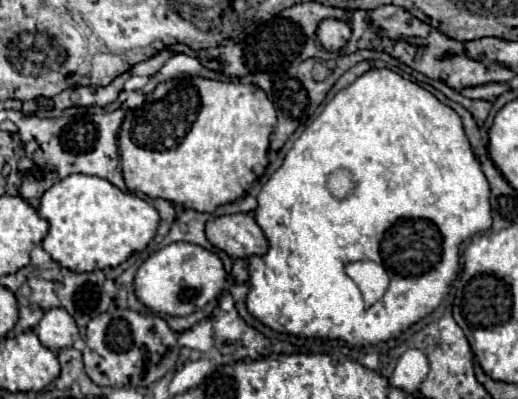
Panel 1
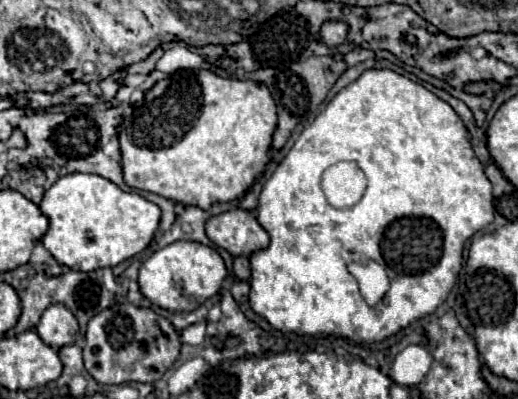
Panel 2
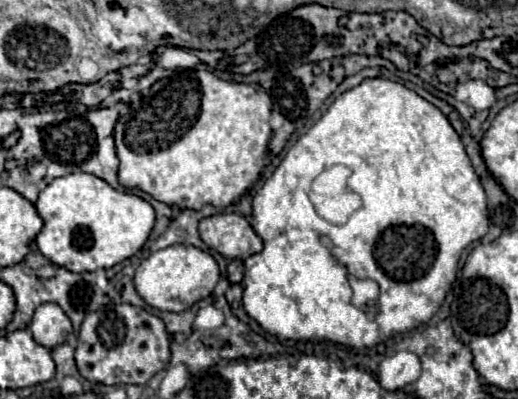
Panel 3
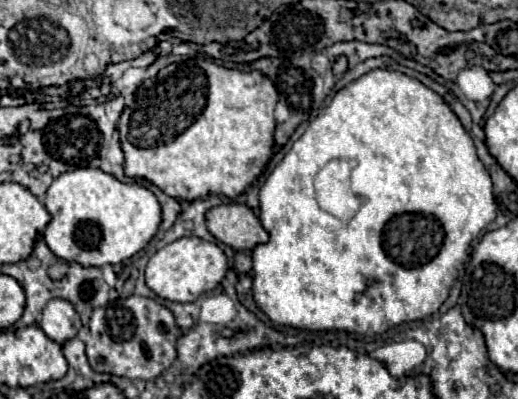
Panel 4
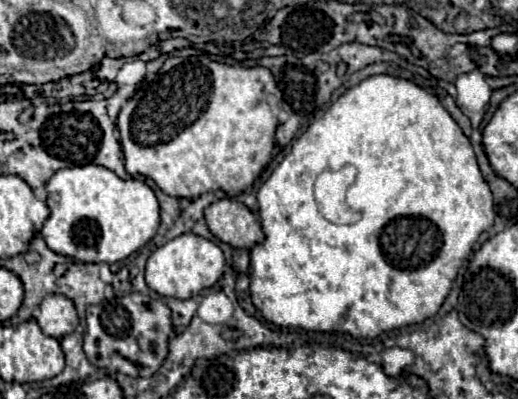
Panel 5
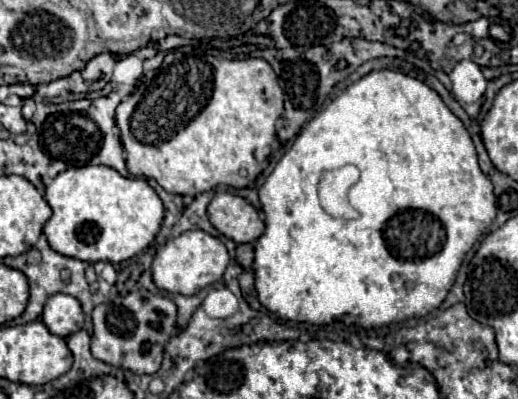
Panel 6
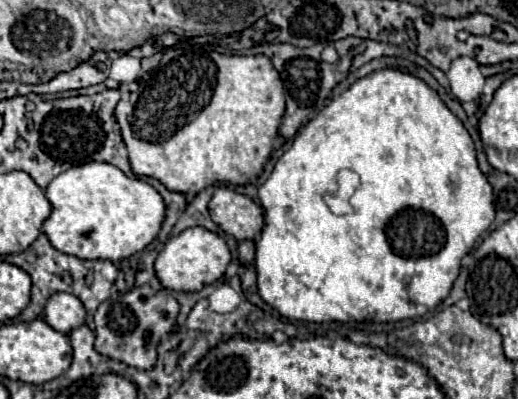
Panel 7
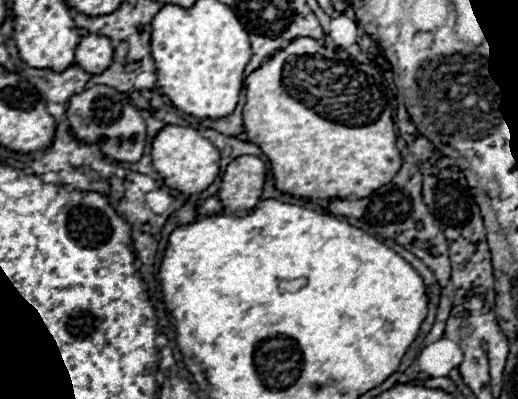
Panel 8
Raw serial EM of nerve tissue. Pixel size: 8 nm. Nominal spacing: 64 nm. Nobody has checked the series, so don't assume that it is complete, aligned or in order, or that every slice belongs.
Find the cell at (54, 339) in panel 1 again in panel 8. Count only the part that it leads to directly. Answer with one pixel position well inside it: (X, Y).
(93, 54)

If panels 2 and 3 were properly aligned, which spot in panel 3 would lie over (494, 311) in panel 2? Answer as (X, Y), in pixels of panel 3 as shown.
(486, 323)

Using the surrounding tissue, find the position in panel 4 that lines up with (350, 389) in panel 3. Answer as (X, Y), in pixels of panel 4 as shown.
(360, 380)

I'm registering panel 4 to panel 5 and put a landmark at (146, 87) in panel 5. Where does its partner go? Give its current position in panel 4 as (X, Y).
(145, 87)

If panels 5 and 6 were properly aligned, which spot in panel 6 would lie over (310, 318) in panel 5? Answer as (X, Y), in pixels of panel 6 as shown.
(314, 315)

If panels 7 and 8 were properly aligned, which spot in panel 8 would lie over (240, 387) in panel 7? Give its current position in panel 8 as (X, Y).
(75, 243)

